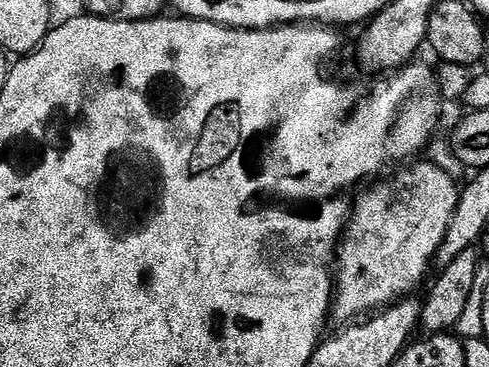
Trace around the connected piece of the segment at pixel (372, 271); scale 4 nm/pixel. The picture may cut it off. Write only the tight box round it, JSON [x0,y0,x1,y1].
[333,160,461,324]

